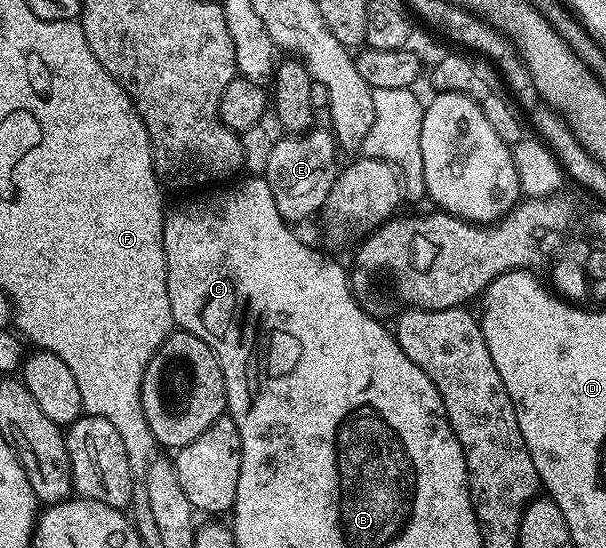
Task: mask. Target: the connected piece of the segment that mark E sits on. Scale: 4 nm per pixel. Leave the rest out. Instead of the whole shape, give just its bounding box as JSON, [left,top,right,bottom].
[264,129,339,225]

